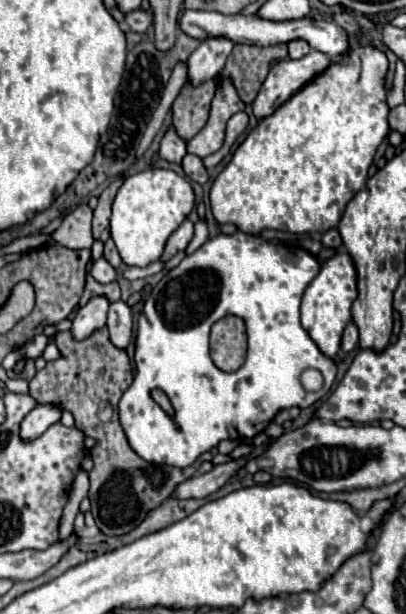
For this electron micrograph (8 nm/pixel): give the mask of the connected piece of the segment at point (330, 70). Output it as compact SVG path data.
M358 34L356 42L350 44L340 60L332 62L324 72L306 82L280 108L276 108L274 114L262 118L236 148L232 160L216 176L210 188L210 210L216 222L234 224L246 234L258 234L266 228L288 230L294 234L326 232L334 228L340 222L346 204L366 184L376 148L390 132L386 74L386 54Z

